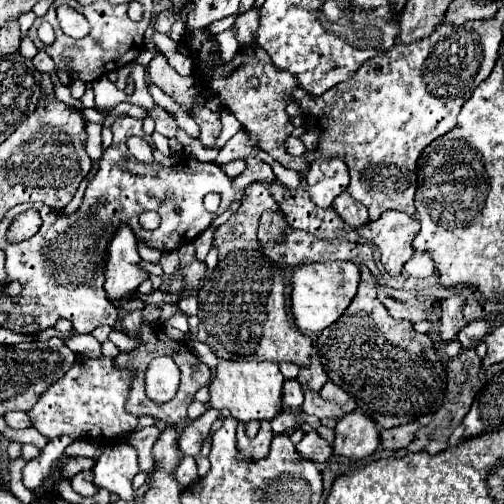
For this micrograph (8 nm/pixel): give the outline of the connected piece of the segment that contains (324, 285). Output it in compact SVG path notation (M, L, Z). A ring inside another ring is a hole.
M350 261L300 265L292 277L292 313L300 331L320 333L330 327L350 305L352 297L356 295L358 281L360 269Z

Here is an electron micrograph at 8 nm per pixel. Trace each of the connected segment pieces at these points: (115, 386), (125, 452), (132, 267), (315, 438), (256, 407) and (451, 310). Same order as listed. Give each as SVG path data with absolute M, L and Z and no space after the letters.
M76 357L74 365L64 373L64 377L56 379L44 393L38 395L38 401L28 411L28 417L34 429L46 439L60 435L70 435L74 441L90 439L98 443L126 439L138 429L138 417L124 409L134 377L136 371L118 367L110 357Z
M120 443L116 447L104 449L94 465L94 483L98 487L116 493L124 501L132 501L134 497L143 497L150 483L145 483L137 490L132 489L132 479L140 471L138 467L138 451L130 443Z
M120 223L108 243L108 259L104 265L104 289L112 301L128 299L136 293L138 285L148 279L146 271L140 271L140 255L136 247L136 235L128 223Z
M308 431L308 433L304 435L304 439L296 445L296 449L298 449L298 453L300 453L302 457L314 459L314 461L318 461L318 463L326 461L326 459L332 457L332 453L334 453L332 445L330 445L324 437L320 437L318 431Z
M218 361L216 377L210 383L210 401L214 409L228 411L234 419L248 423L252 419L270 421L280 413L280 395L282 395L284 377L278 369L278 363L272 361Z
M454 295L448 297L440 303L442 307L442 327L440 327L440 337L444 341L452 341L456 337L456 333L464 327L464 317L462 317L462 309L464 309L464 297L462 295Z

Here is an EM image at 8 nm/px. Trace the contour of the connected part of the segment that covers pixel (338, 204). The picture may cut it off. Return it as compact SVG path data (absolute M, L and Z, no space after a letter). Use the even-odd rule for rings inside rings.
M344 191L344 193L340 193L336 199L334 199L334 205L332 205L336 211L338 211L338 215L344 219L344 221L348 221L348 225L352 225L352 227L360 227L360 225L364 225L366 221L368 221L368 209L362 205L362 203L358 203L356 199L352 199L352 195L348 193L348 191Z

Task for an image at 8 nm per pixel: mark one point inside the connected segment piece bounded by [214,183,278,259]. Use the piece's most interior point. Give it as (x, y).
(240, 232)

